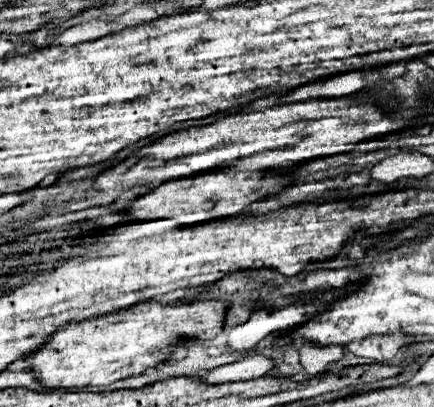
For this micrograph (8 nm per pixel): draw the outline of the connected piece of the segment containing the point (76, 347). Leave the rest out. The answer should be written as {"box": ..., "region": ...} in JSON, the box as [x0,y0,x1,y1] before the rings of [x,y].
{"box":[26,301,224,389],"region":[[[176,301],[176,303],[138,303],[116,313],[94,319],[70,321],[48,337],[38,351],[26,357],[28,371],[48,389],[110,385],[118,379],[140,375],[146,367],[164,361],[170,347],[184,337],[198,337],[200,333],[224,325],[224,301]]]}

